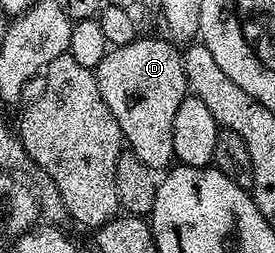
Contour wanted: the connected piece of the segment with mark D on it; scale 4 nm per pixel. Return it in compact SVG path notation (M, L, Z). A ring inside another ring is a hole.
M142 38L108 49L93 73L101 98L117 120L128 149L157 172L174 159L172 122L189 87L180 49L165 38Z

